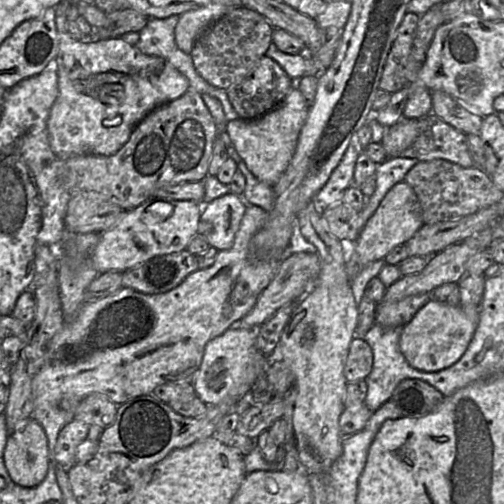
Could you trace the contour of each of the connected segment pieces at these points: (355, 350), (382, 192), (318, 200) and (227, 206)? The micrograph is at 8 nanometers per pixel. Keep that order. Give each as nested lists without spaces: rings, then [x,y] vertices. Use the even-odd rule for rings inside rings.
[[[354,336],[349,346],[344,367],[344,376],[349,382],[365,380],[373,366],[373,352],[360,336]]]
[[[389,157],[383,163],[377,165],[375,178],[375,192],[366,199],[364,209],[360,212],[363,216],[363,222],[367,223],[370,217],[375,213],[379,204],[390,191],[390,189],[399,182],[404,182],[405,176],[420,161],[408,157]]]
[[[349,144],[328,181],[312,198],[312,203],[319,215],[322,216],[329,207],[341,204],[345,191],[354,185],[355,165],[361,152],[361,149],[356,149]]]
[[[231,192],[203,205],[198,233],[218,251],[230,249],[239,230],[247,204]]]

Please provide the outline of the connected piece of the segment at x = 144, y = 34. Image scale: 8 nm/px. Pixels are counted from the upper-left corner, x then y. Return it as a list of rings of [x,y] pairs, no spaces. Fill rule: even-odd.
[[[177,15],[163,19],[149,18],[145,27],[139,31],[140,39],[135,47],[145,55],[165,59],[188,79],[190,88],[201,95],[209,94],[218,99],[227,121],[239,118],[226,91],[207,83],[197,73],[191,56],[178,48],[175,42],[175,27],[178,19]]]

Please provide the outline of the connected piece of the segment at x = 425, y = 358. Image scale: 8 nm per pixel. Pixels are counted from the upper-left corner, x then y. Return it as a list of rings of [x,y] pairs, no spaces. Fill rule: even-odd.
[[[431,299],[401,332],[399,348],[407,362],[424,372],[437,372],[456,363],[465,353],[479,322],[480,306],[452,306]]]

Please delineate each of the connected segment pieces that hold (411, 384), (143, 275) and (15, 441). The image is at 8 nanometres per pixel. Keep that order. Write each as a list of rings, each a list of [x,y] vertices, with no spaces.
[[[405,379],[394,389],[390,400],[395,402],[403,417],[422,417],[436,410],[445,397],[429,383]]]
[[[186,249],[156,256],[122,274],[123,288],[144,294],[160,294],[177,287],[189,274],[199,270],[196,256]]]
[[[34,418],[10,433],[4,463],[12,481],[19,486],[35,487],[45,479],[50,465],[48,439]]]

